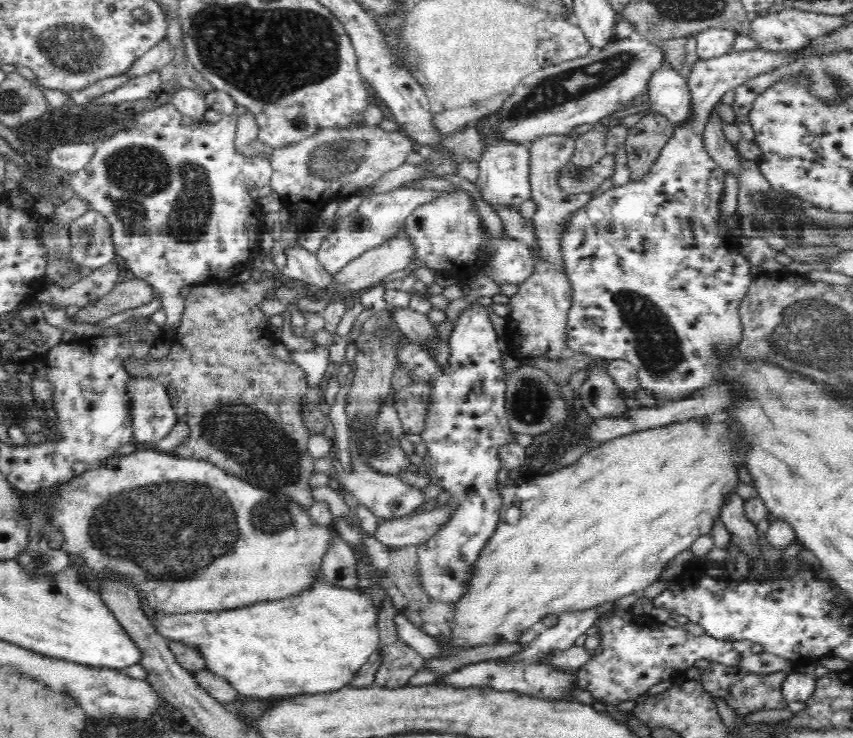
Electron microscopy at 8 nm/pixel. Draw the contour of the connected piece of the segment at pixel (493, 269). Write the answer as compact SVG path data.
M460 188L442 191L440 196L434 198L432 202L426 202L426 204L414 208L414 212L404 220L401 230L416 245L416 253L413 260L423 261L425 266L422 268L435 271L438 275L446 273L458 279L459 284L467 283L471 276L476 275L480 271L484 271L499 286L502 286L502 284L516 284L519 286L532 278L532 274L534 274L536 263L534 263L534 254L532 254L531 248L507 235L496 239L491 238L487 234L485 223L481 220L471 196L468 192L460 190Z

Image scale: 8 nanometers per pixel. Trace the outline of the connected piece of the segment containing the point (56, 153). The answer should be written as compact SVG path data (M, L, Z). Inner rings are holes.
M80 142L78 144L62 144L54 146L49 151L51 166L60 168L64 172L78 172L84 168L95 153L94 142Z

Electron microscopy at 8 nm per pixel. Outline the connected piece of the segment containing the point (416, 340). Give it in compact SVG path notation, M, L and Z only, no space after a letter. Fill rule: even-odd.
M410 307L392 309L393 322L404 337L418 346L429 348L431 355L439 364L438 373L448 368L448 356L450 356L450 345L439 338L437 324L430 322L426 314L416 312Z

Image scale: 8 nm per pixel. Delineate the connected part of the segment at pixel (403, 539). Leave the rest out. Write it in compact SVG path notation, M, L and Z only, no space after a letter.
M443 499L430 511L387 519L377 526L374 537L389 548L425 544L454 514L451 499Z

